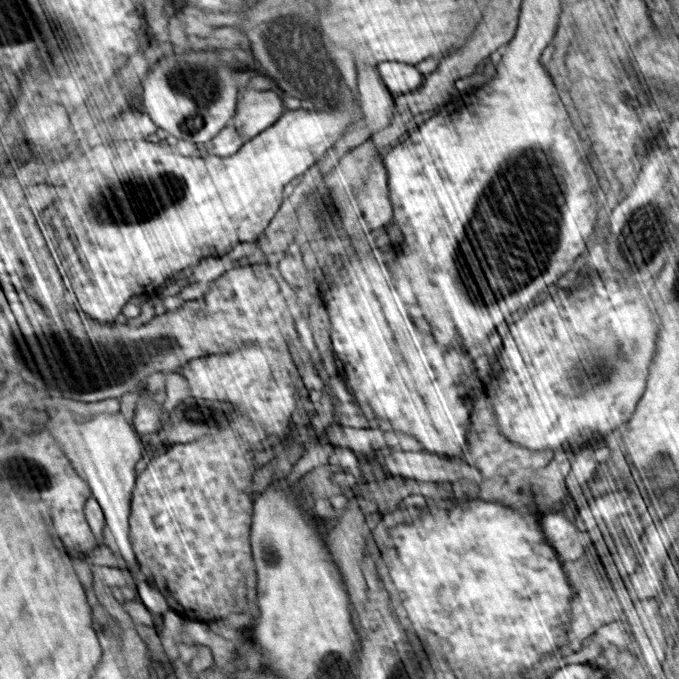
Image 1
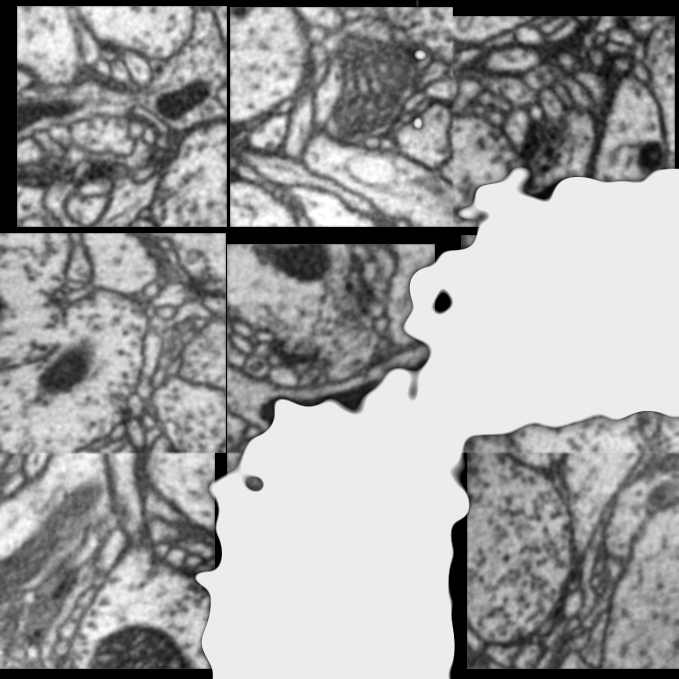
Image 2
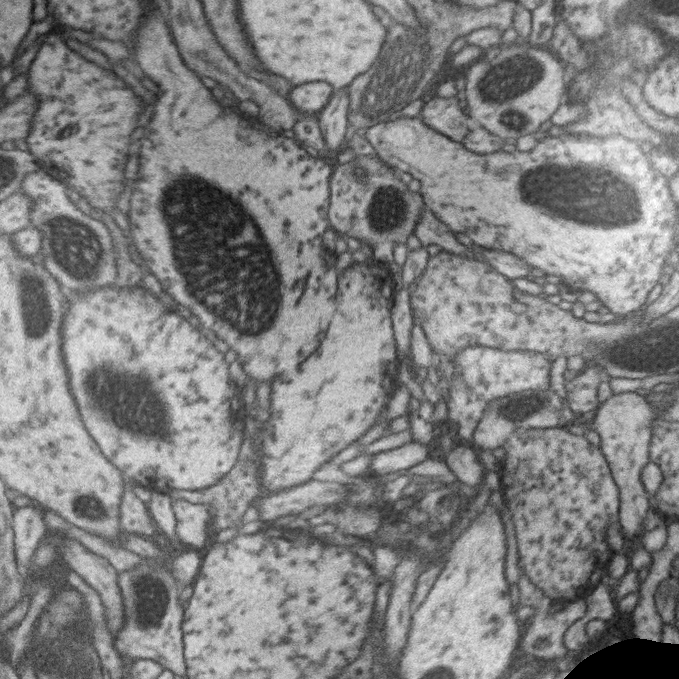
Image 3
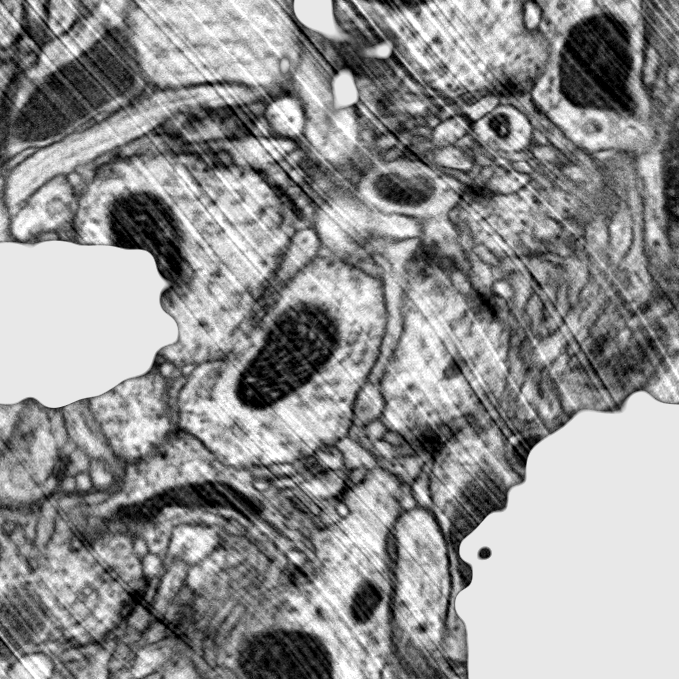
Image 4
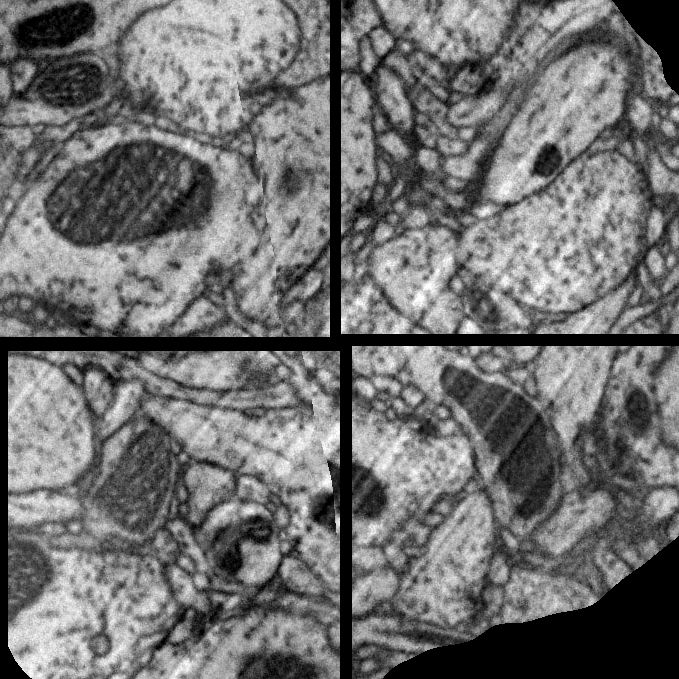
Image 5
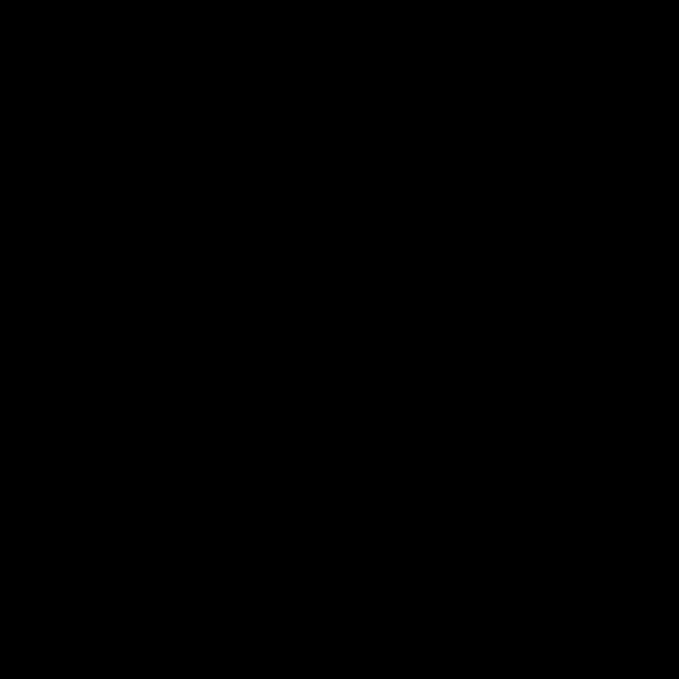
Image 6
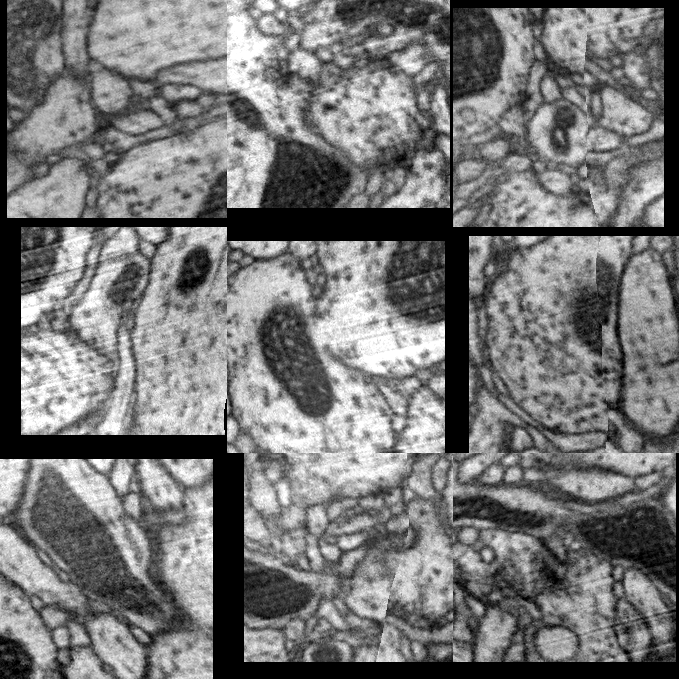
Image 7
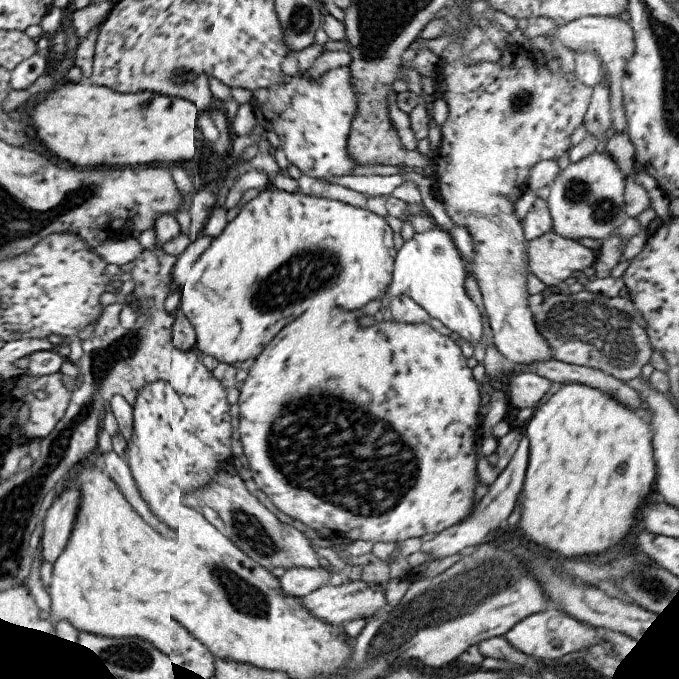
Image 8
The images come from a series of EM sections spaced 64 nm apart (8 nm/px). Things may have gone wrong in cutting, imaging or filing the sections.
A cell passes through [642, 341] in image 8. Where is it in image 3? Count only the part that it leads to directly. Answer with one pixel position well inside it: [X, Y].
[416, 59]

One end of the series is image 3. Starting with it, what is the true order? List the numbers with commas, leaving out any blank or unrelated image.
3, 1, 5, 2, 8, 7, 4

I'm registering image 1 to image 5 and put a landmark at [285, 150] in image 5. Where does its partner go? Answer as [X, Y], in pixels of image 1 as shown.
[430, 359]

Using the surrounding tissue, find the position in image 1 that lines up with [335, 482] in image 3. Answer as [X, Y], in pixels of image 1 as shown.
[404, 452]

